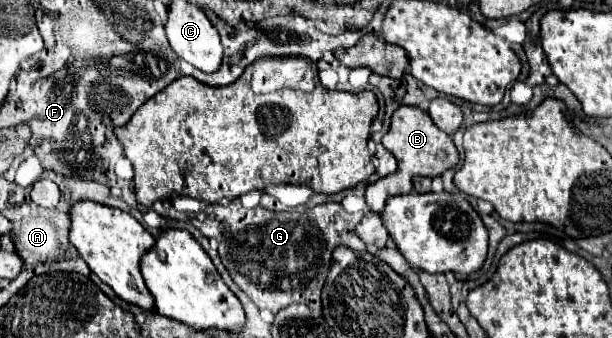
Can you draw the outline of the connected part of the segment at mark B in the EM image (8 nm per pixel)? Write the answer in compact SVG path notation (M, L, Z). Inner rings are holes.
M401 106L401 108L395 110L395 114L391 118L391 128L383 136L383 146L397 158L399 166L397 166L395 173L380 178L366 187L367 206L373 212L383 212L383 208L387 204L387 198L411 192L413 189L413 176L437 178L445 170L453 168L459 162L459 152L457 152L457 148L453 144L453 138L449 134L445 134L443 130L439 130L433 124L431 116L427 112L423 112L421 108L417 108L417 106ZM394 177L397 177L395 183Z

